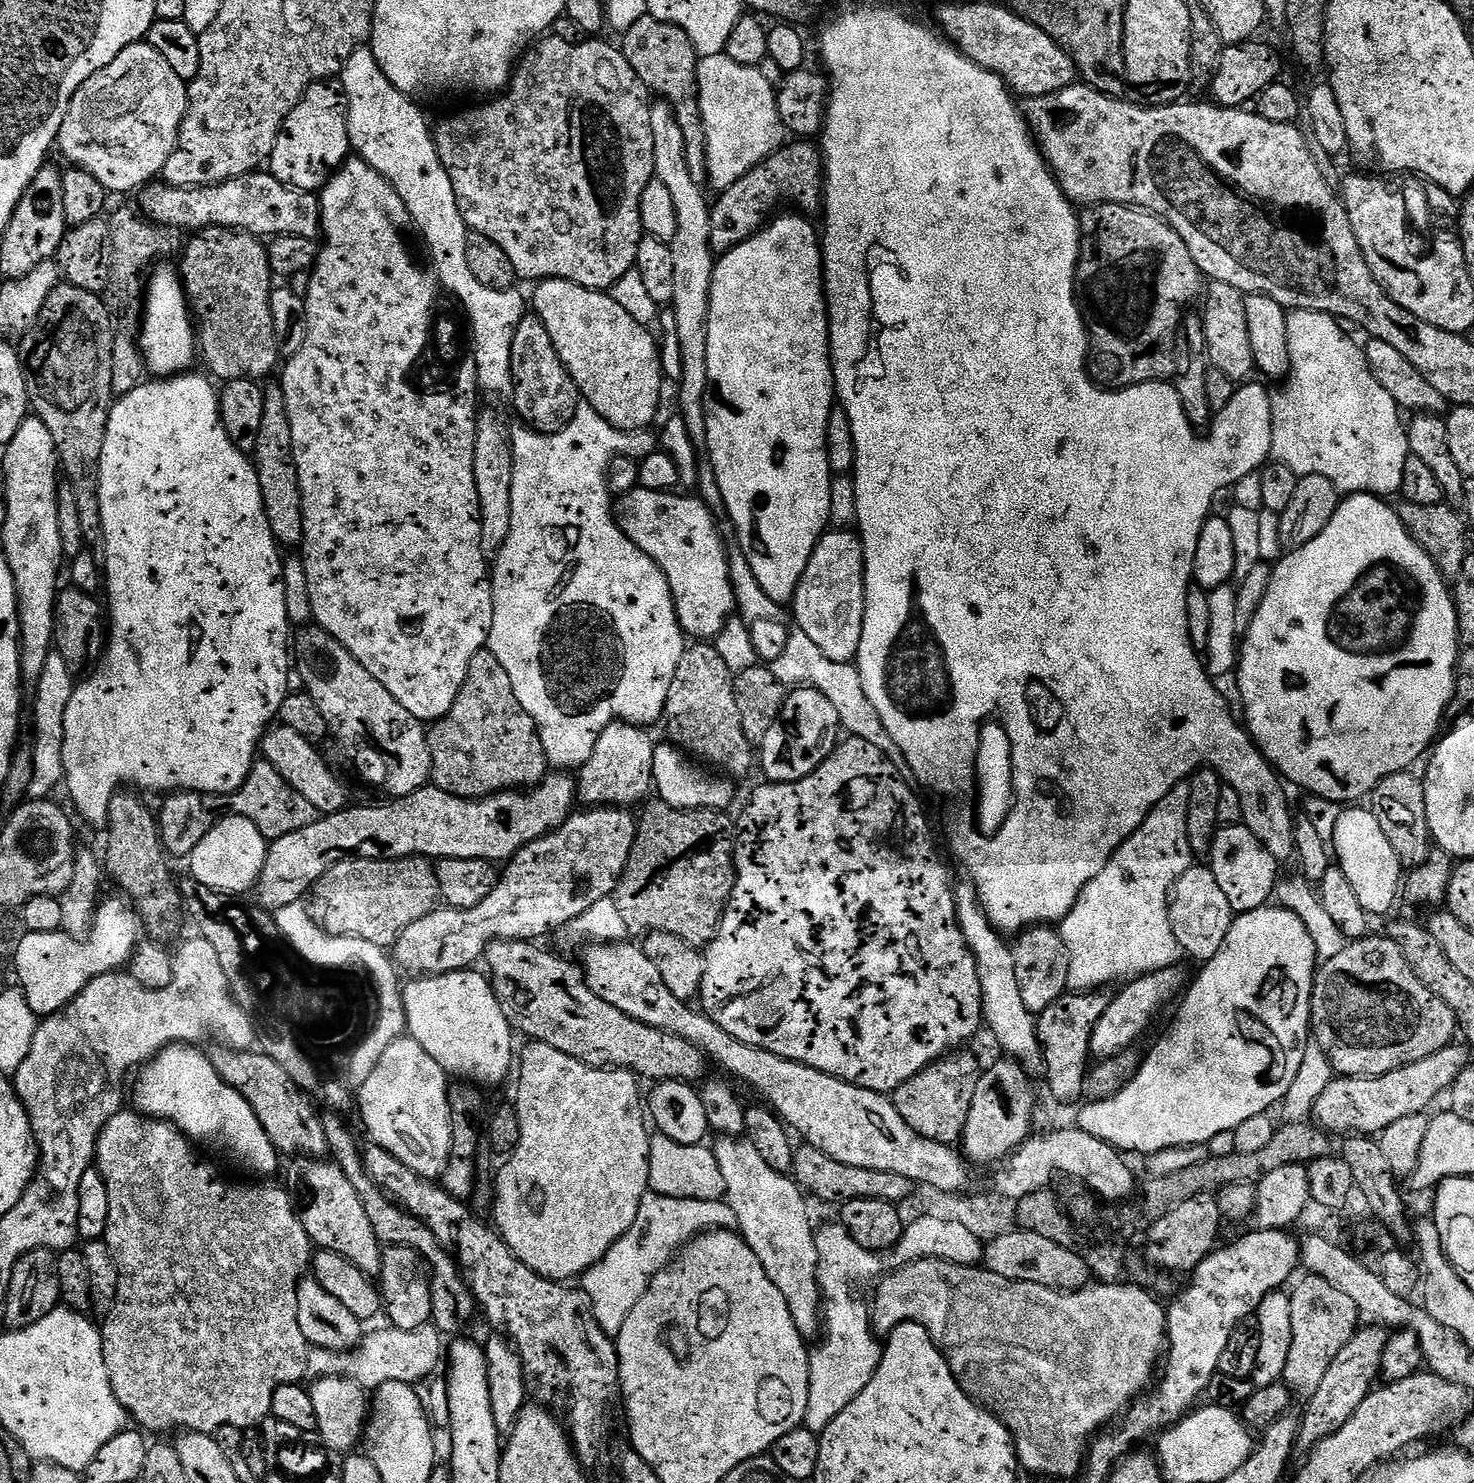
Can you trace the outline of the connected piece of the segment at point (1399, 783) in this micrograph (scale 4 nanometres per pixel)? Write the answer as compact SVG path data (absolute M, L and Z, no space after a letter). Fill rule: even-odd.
M1405 770L1403 772L1395 772L1394 774L1390 774L1385 778L1385 780L1378 782L1378 786L1370 794L1370 807L1372 813L1374 814L1374 818L1378 818L1378 826L1382 826L1382 834L1386 834L1386 838L1390 838L1390 846L1394 846L1394 854L1398 854L1398 858L1400 859L1400 867L1404 870L1411 870L1413 868L1417 868L1418 866L1422 866L1422 862L1426 862L1428 860L1429 855L1434 848L1434 841L1428 831L1428 819L1426 818L1426 794L1424 793L1424 781L1419 775L1415 776L1414 773L1415 771Z

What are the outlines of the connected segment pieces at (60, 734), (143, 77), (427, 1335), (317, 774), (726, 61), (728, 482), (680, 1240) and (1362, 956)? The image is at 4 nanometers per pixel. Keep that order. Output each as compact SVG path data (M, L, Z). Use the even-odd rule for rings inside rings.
M54 654L44 667L44 674L35 689L40 701L36 704L36 746L31 747L32 782L28 787L28 796L34 800L51 797L56 787L65 783L64 759L64 727L66 726L66 706L70 706L74 673L68 669L66 662L59 654Z
M148 43L131 44L130 46L126 46L126 50L122 50L122 54L118 54L118 58L114 58L114 62L110 62L110 66L106 66L102 70L95 72L74 94L74 98L66 110L66 118L62 122L62 130L60 131L60 139L58 141L58 152L60 148L61 154L69 160L69 165L89 172L109 193L132 191L135 193L137 190L143 189L145 186L153 183L163 173L170 154L174 154L176 145L180 142L180 127L184 121L184 115L187 109L188 84L186 81L178 78L178 74L174 74L174 70L166 63L166 58L162 58L162 54L158 54L158 50L154 50Z
M432 1324L418 1330L403 1332L391 1326L384 1326L381 1332L372 1332L363 1337L351 1352L317 1351L314 1356L316 1364L325 1373L333 1376L347 1376L356 1379L366 1390L375 1390L390 1381L415 1385L442 1364L442 1334Z
M272 726L264 733L262 741L262 756L272 763L271 771L287 782L310 806L314 806L317 813L342 812L349 807L348 788L332 773L330 765L324 761L321 749L311 744L302 734L283 726Z
M724 52L703 57L697 63L696 73L706 134L707 183L722 193L772 153L779 152L785 143L786 129L776 101L778 92L760 68L741 66Z
M792 214L796 216L780 216L777 215L763 230L751 236L746 242L742 242L734 250L723 253L717 259L716 270L712 275L712 289L710 290L710 322L708 323L708 382L711 388L710 395L706 401L707 430L708 443L706 451L712 458L710 466L714 470L714 474L718 478L718 490L722 490L722 498L724 499L723 511L728 512L728 516L732 519L732 524L736 527L736 536L738 546L746 554L746 562L750 562L750 570L754 570L754 578L758 578L758 586L762 586L762 590L766 590L766 594L770 594L770 598L774 598L774 602L788 606L791 605L792 599L796 597L798 586L802 582L802 578L806 574L806 566L810 562L810 558L814 554L816 544L823 538L824 533L829 531L832 515L830 514L830 490L834 473L830 462L828 461L828 423L830 422L830 414L834 405L837 403L836 395L836 379L832 377L832 338L828 335L828 301L824 295L824 254L822 251L822 240L818 235L818 228L811 224L811 219L805 218L800 214Z
M649 1190L642 1198L642 1206L638 1206L634 1226L630 1226L630 1230L626 1230L626 1234L618 1238L618 1242L614 1242L606 1255L582 1277L582 1292L598 1326L614 1338L622 1330L622 1322L626 1322L630 1310L634 1310L638 1298L642 1298L648 1283L672 1263L684 1245L702 1232L735 1228L734 1210L730 1210L724 1200L666 1198Z
M1369 934L1363 940L1348 942L1340 954L1323 961L1316 969L1316 981L1312 983L1310 1036L1314 1043L1323 1050L1326 1058L1332 1064L1333 1073L1340 1076L1385 1076L1402 1066L1410 1066L1414 1062L1430 1058L1430 1054L1434 1054L1453 1043L1457 1032L1456 1015L1442 1002L1442 998L1435 996L1422 982L1418 982L1414 970L1410 970L1410 966L1406 962L1402 950L1392 940L1388 939L1387 935L1380 934L1380 936L1375 936L1375 934Z

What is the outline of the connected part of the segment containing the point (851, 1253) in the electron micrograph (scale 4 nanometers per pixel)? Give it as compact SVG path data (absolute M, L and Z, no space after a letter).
M840 1222L824 1224L821 1228L819 1225L815 1229L815 1234L818 1248L818 1282L822 1297L822 1337L824 1336L824 1341L817 1348L813 1347L808 1357L810 1398L806 1402L803 1427L819 1434L826 1430L826 1426L830 1426L830 1422L834 1422L834 1418L838 1418L838 1414L842 1414L842 1410L846 1410L846 1406L850 1406L850 1402L854 1402L854 1398L858 1398L858 1394L862 1394L862 1390L866 1390L866 1386L872 1381L878 1370L882 1344L881 1341L876 1341L878 1336L870 1319L869 1301L867 1299L864 1301L864 1291L867 1290L868 1283L872 1279L875 1281L877 1278L883 1277L886 1269L884 1269L883 1262L880 1261L883 1259L877 1253L863 1249Z

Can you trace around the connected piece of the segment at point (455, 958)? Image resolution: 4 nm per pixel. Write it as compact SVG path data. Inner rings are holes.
M592 806L587 810L573 811L568 821L561 826L561 828L557 828L555 832L549 832L548 835L538 838L534 842L530 842L525 848L516 852L516 855L513 856L511 860L507 861L505 868L508 869L506 869L505 872L503 869L503 871L499 873L496 881L496 888L490 890L490 894L486 894L486 898L482 898L482 902L478 902L478 906L474 906L473 908L438 906L430 914L426 914L426 918L418 918L418 922L406 926L406 930L402 930L402 934L397 938L394 945L394 960L398 965L399 971L401 973L409 972L407 975L412 978L441 976L442 974L450 974L451 972L463 972L471 969L473 965L475 965L472 963L474 963L479 956L481 959L481 957L485 955L489 944L492 944L496 940L526 940L529 942L536 942L541 939L539 936L546 935L551 928L560 928L560 930L567 929L570 921L578 919L586 910L590 910L594 906L594 902L602 902L603 900L609 899L609 897L615 893L618 882L622 878L622 874L628 865L630 850L636 841L638 820L635 815L632 817L630 813L631 811L629 811L628 808L614 808L611 806Z

